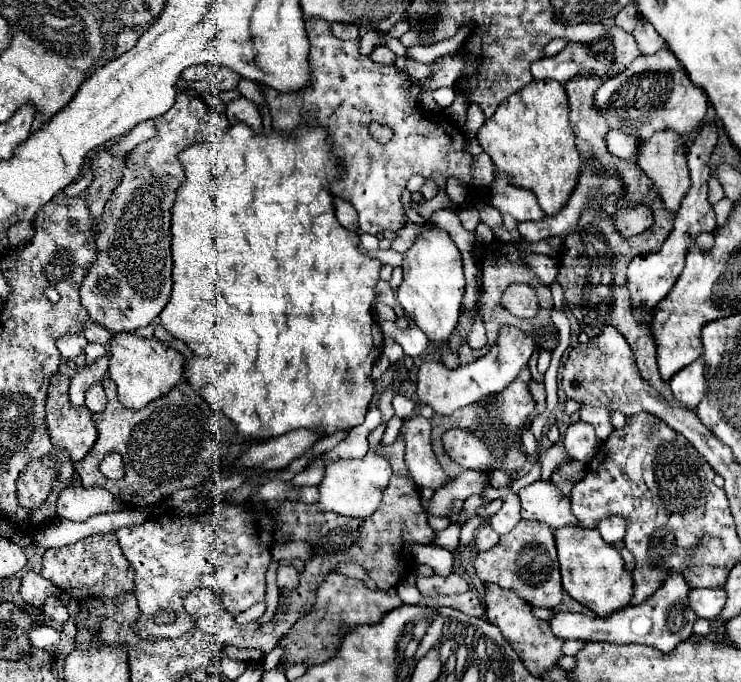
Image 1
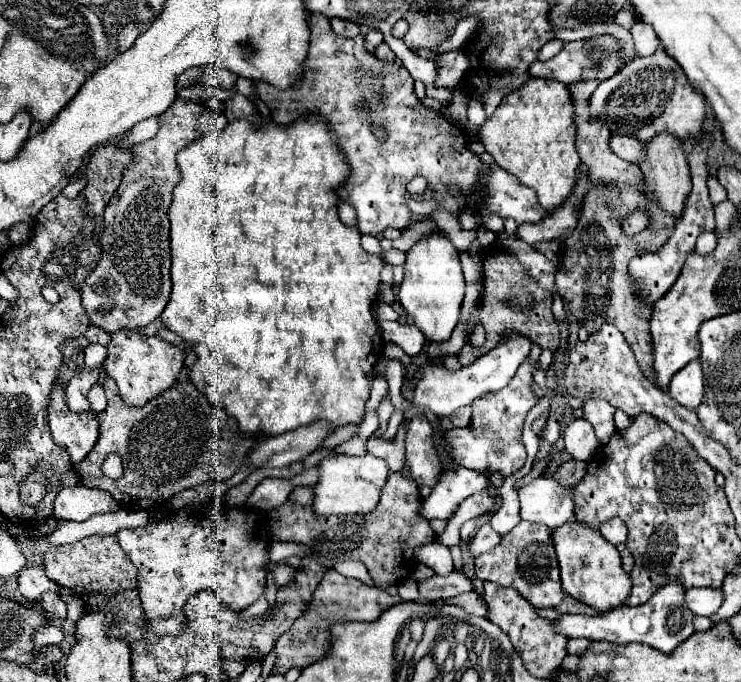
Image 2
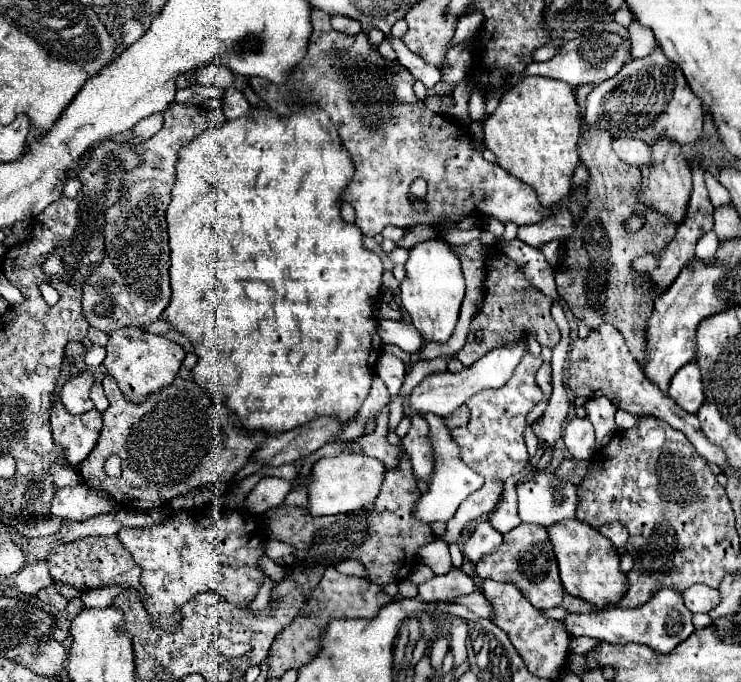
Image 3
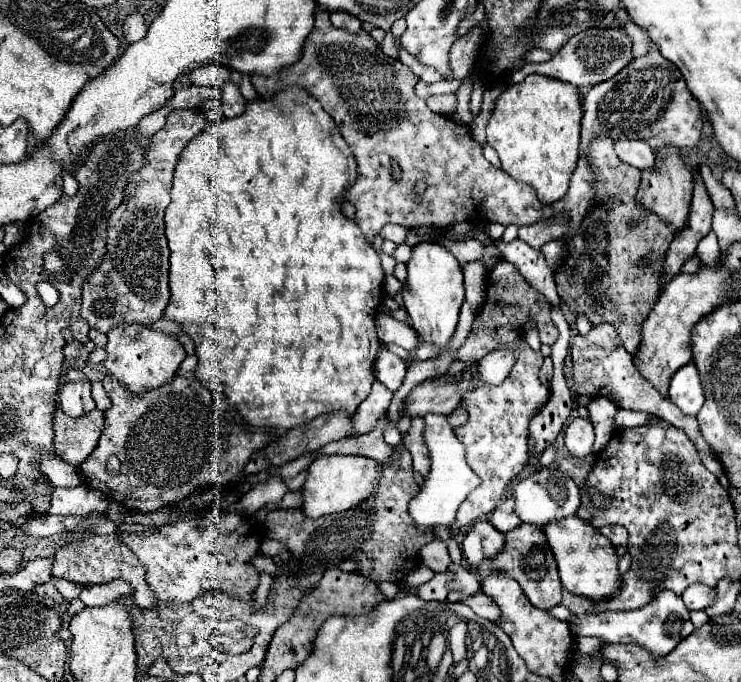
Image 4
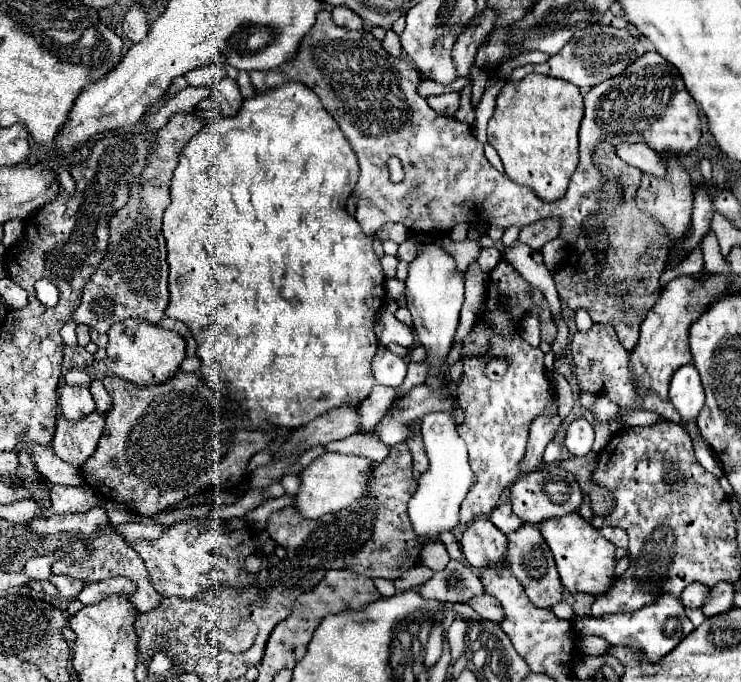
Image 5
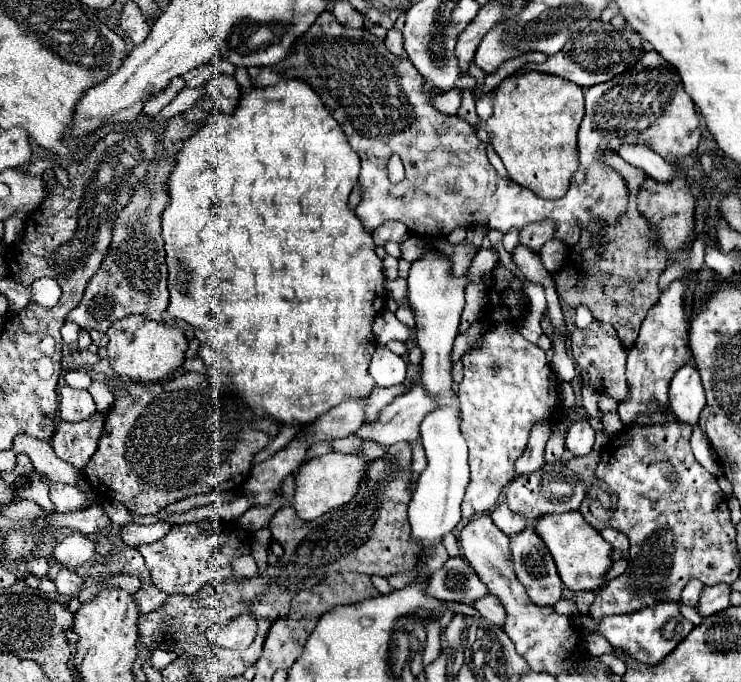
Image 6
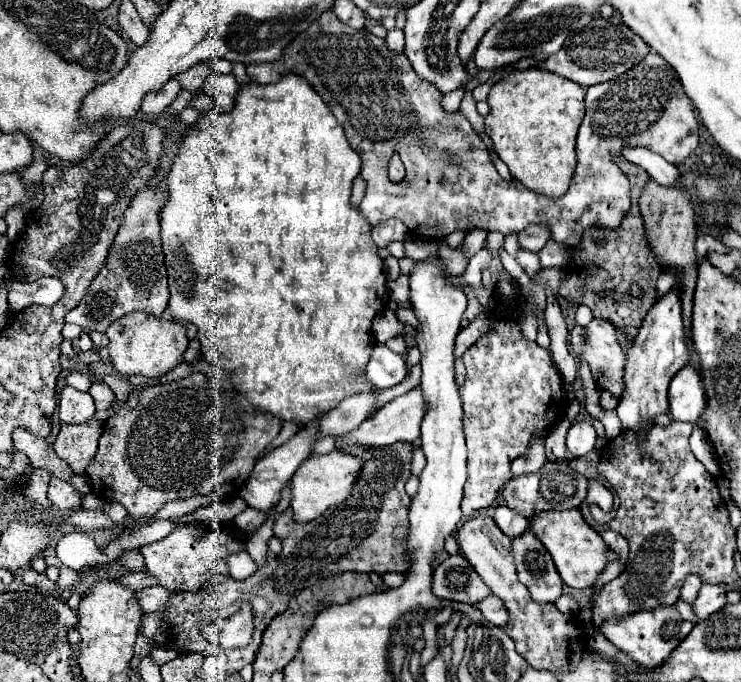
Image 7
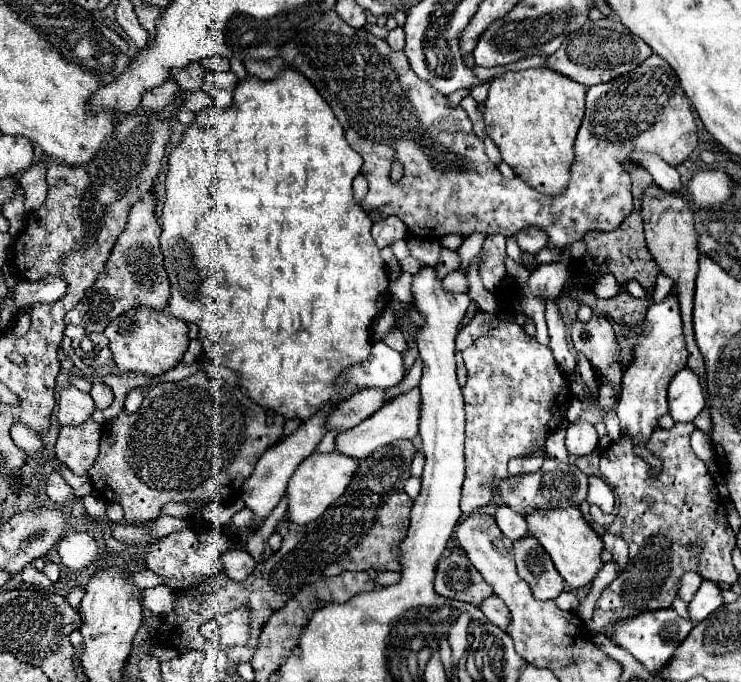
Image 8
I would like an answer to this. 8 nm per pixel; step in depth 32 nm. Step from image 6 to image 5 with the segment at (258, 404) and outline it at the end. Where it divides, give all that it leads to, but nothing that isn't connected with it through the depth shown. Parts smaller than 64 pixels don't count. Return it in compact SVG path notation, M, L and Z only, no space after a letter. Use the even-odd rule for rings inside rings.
M288 82L288 84L282 84L278 88L270 88L266 92L256 92L252 98L244 98L242 102L242 108L238 110L236 116L216 116L212 122L204 124L204 128L190 138L190 142L182 148L180 156L178 156L178 166L174 170L174 176L172 176L172 184L170 184L170 206L164 210L164 220L162 220L162 234L166 238L166 248L168 248L168 266L170 266L170 304L166 308L166 316L174 318L174 320L182 320L184 324L188 324L188 328L192 330L192 336L194 340L198 342L198 358L202 360L200 375L208 386L214 390L214 392L223 392L228 396L232 396L234 400L240 402L240 406L244 408L244 412L248 412L250 420L254 424L264 424L264 422L270 422L270 424L276 424L278 428L296 428L296 426L302 426L310 420L314 420L316 416L344 404L344 402L354 402L356 400L364 400L366 398L366 392L372 392L372 386L374 386L374 380L372 380L372 372L370 372L370 362L372 362L372 356L376 354L376 348L378 348L378 340L374 336L374 320L376 320L376 314L380 312L380 308L384 306L386 302L386 290L384 290L384 272L382 272L382 266L380 266L380 258L374 254L374 248L372 248L372 238L366 236L362 232L362 226L358 224L358 220L354 216L348 214L346 210L346 200L350 196L350 192L354 190L358 182L358 160L356 160L356 154L352 152L348 140L344 138L344 134L340 132L340 126L336 124L336 120L332 120L332 116L326 112L326 108L320 104L320 98L304 84L300 82Z

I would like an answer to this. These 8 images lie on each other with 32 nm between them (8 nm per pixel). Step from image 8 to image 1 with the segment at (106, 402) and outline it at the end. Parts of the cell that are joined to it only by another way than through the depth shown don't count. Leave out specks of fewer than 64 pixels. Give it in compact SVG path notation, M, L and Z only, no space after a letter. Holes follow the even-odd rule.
M94 384L86 392L86 404L92 412L102 412L106 408L106 394L104 394L104 388L100 384Z

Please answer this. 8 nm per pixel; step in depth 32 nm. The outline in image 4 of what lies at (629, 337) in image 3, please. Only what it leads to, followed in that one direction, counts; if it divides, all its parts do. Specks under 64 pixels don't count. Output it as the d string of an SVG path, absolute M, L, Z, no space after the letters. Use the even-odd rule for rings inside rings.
M600 136L600 140L594 140L588 150L588 160L596 170L596 190L600 196L604 194L604 208L590 212L584 224L580 224L576 240L568 242L568 274L556 274L556 286L560 298L574 314L584 312L592 324L612 324L624 348L634 354L640 346L642 322L660 296L658 276L664 252L672 242L672 230L664 222L656 220L656 216L642 212L636 206L634 196L640 186L640 170L624 164L616 156L610 138ZM610 192L612 198L616 198L612 208L608 200ZM644 260L648 260L646 266L638 264Z

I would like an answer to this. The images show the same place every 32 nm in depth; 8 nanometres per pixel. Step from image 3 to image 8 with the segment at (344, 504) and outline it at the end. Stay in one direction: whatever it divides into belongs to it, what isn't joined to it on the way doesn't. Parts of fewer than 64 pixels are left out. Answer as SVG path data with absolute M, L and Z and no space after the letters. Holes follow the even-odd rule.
M314 452L312 456L304 458L298 464L292 478L288 480L288 488L286 488L288 520L294 524L300 524L300 526L316 520L328 506L332 506L346 492L346 488L352 480L352 474L356 470L356 464L358 464L356 460L352 460L350 456L340 456L338 452L332 452L332 454Z

